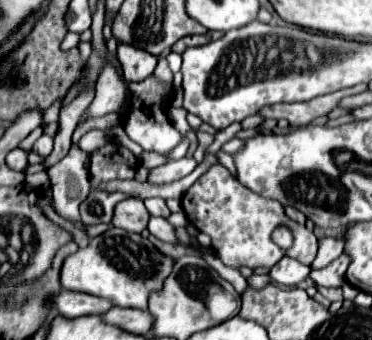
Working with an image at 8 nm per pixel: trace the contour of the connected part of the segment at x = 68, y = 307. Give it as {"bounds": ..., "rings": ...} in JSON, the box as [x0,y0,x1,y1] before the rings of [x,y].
{"bounds":[54,290,114,318],"rings":[[[62,290],[54,298],[54,304],[58,312],[66,318],[78,318],[86,314],[104,314],[114,306],[108,298],[100,298],[84,292],[70,292],[70,290]]]}

